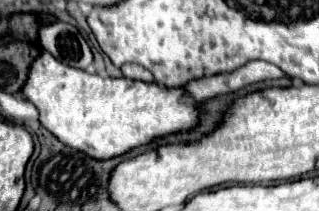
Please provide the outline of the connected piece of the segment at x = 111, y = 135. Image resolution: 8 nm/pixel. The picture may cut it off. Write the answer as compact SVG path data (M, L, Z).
M46 50L30 66L30 76L22 88L26 98L40 110L40 122L62 144L84 152L96 160L122 156L156 138L190 132L200 124L200 110L184 102L184 88L166 88L156 82L130 78L102 78L58 62Z

